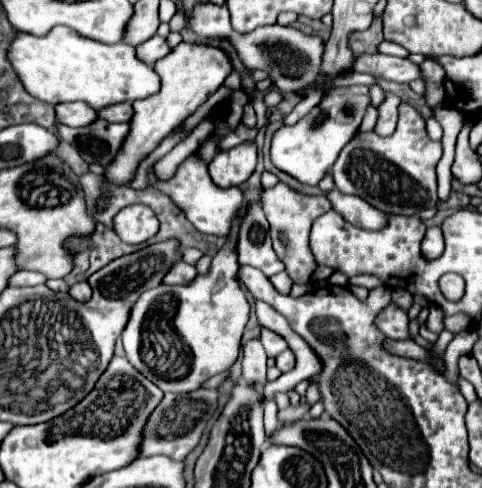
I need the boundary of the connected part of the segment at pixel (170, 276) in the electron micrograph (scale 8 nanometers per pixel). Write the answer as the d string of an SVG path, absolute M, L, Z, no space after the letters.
M175 260L171 270L165 274L163 282L165 284L187 284L189 280L193 280L193 276L197 276L195 266L183 262L183 260Z

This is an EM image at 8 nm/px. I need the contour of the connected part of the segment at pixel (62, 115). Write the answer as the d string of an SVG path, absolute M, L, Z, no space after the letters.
M71 102L71 104L57 104L57 120L71 128L81 128L93 124L99 114L85 102Z

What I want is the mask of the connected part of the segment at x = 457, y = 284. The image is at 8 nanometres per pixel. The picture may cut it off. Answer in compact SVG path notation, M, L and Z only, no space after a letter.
M447 273L439 279L439 287L446 298L453 298L454 301L458 301L464 294L465 282L461 276Z

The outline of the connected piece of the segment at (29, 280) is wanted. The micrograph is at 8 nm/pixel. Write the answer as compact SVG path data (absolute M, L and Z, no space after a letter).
M19 270L13 280L9 280L11 286L37 286L37 284L45 284L47 278L39 272L29 272L29 270Z

